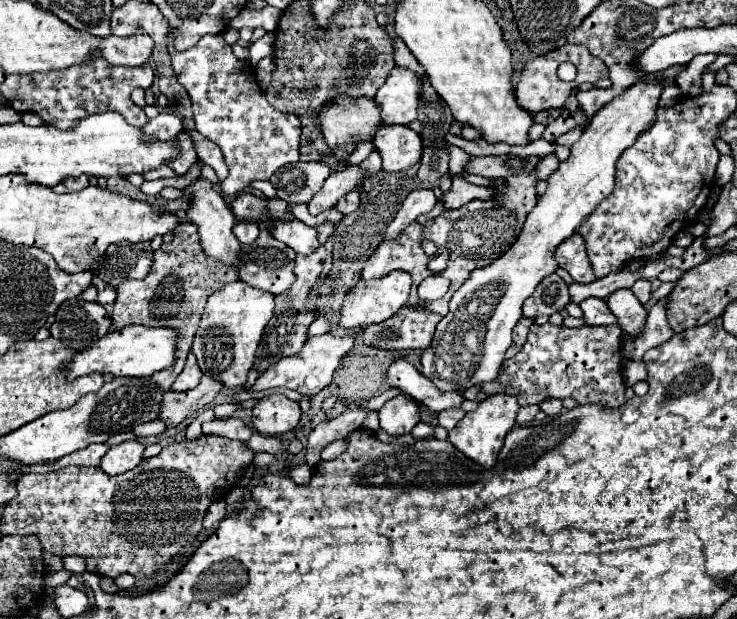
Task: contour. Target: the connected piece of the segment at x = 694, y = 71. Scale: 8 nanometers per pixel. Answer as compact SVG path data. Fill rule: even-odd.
M713 53L697 55L688 64L687 69L676 77L676 83L685 96L694 97L702 93L702 71L716 58L717 55Z

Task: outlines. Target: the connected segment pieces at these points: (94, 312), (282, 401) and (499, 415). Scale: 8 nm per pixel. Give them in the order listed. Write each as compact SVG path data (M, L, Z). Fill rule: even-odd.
M66 301L56 311L50 335L64 341L74 351L82 351L104 337L110 329L110 315L100 303Z
M284 395L260 399L252 409L252 425L260 435L278 435L292 431L300 421L300 407Z
M492 395L488 399L484 399L478 409L474 413L466 413L466 417L462 421L458 421L458 425L454 429L450 429L450 437L448 441L462 451L466 457L470 457L472 461L480 463L482 467L492 467L498 459L500 449L504 447L504 437L506 433L514 427L516 423L516 413L518 413L520 405L516 401L516 397L512 395Z

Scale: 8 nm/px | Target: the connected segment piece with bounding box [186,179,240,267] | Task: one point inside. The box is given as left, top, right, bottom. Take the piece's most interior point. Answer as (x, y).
(208, 212)

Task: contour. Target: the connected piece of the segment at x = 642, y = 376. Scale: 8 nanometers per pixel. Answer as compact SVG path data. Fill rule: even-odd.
M628 361L626 363L626 369L624 369L624 379L626 379L626 383L632 387L634 383L638 383L638 381L646 381L646 377L648 377L648 369L646 369L646 365L642 363L642 361Z

